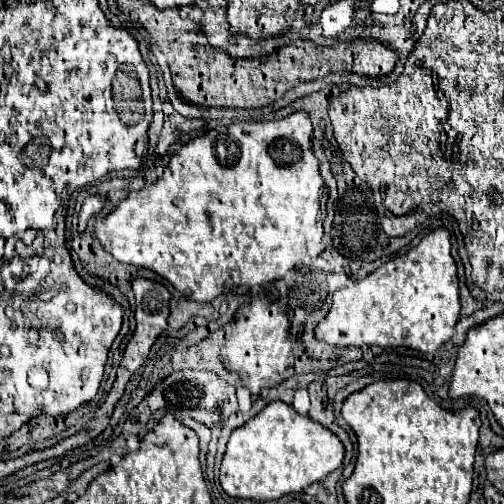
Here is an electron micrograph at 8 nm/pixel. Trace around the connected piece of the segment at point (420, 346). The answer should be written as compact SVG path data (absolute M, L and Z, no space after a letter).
M437 228L405 256L379 266L353 286L337 290L329 314L315 328L315 338L333 346L405 346L427 354L451 340L459 310L461 304L457 266L451 256L451 234L447 228Z

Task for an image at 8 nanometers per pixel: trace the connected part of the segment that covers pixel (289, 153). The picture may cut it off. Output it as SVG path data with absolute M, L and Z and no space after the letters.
M307 112L273 122L219 126L205 136L205 144L199 136L179 148L155 184L129 192L109 214L97 216L91 230L93 238L115 260L153 270L193 302L211 302L223 292L247 294L255 286L281 280L305 258L317 258L323 252L323 220L329 196L311 150Z

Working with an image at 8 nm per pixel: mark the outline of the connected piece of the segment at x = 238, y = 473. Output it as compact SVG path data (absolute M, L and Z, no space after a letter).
M269 402L241 428L233 430L221 462L219 482L233 498L277 500L323 480L343 464L343 444L319 422L297 414L285 402Z

